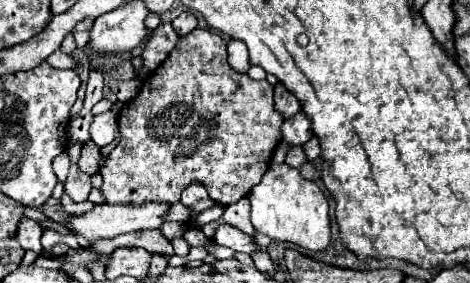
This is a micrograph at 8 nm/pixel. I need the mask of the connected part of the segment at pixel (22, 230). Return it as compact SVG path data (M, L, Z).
M23 217L21 223L19 223L19 231L17 231L17 239L21 243L23 249L31 249L35 253L41 253L41 233L43 229L39 227L39 223L35 223L33 219L29 217Z

